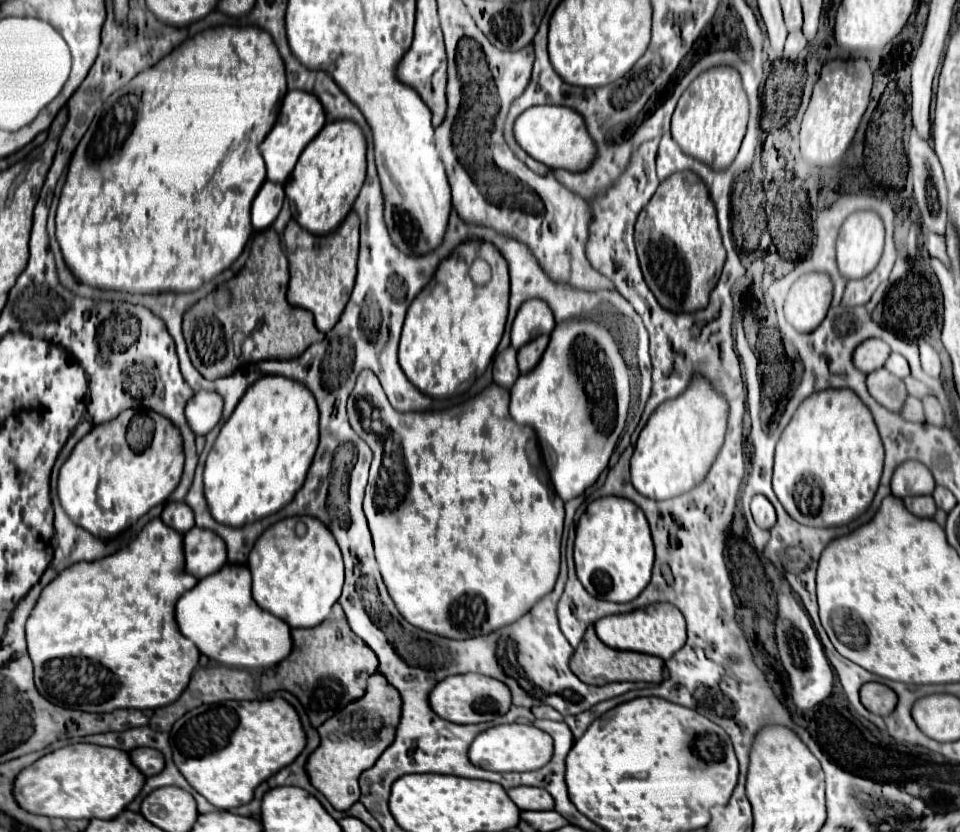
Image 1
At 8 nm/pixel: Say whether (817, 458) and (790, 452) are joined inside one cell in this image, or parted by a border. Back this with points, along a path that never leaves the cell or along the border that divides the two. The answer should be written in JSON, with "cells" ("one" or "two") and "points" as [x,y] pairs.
{"cells":"one","points":[[806,444]]}

